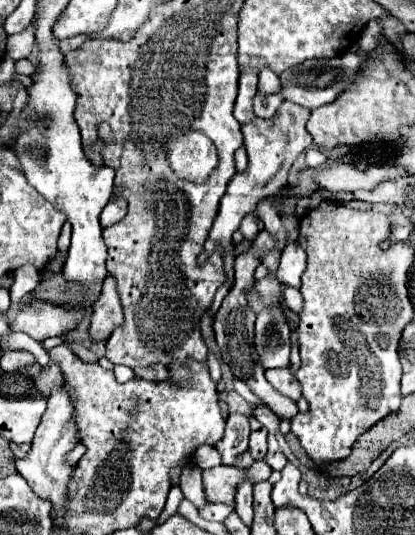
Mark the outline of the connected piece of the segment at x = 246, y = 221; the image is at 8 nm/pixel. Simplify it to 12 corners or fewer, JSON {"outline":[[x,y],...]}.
{"outline":[[247,214],[239,228],[245,240],[257,236],[257,218]]}

